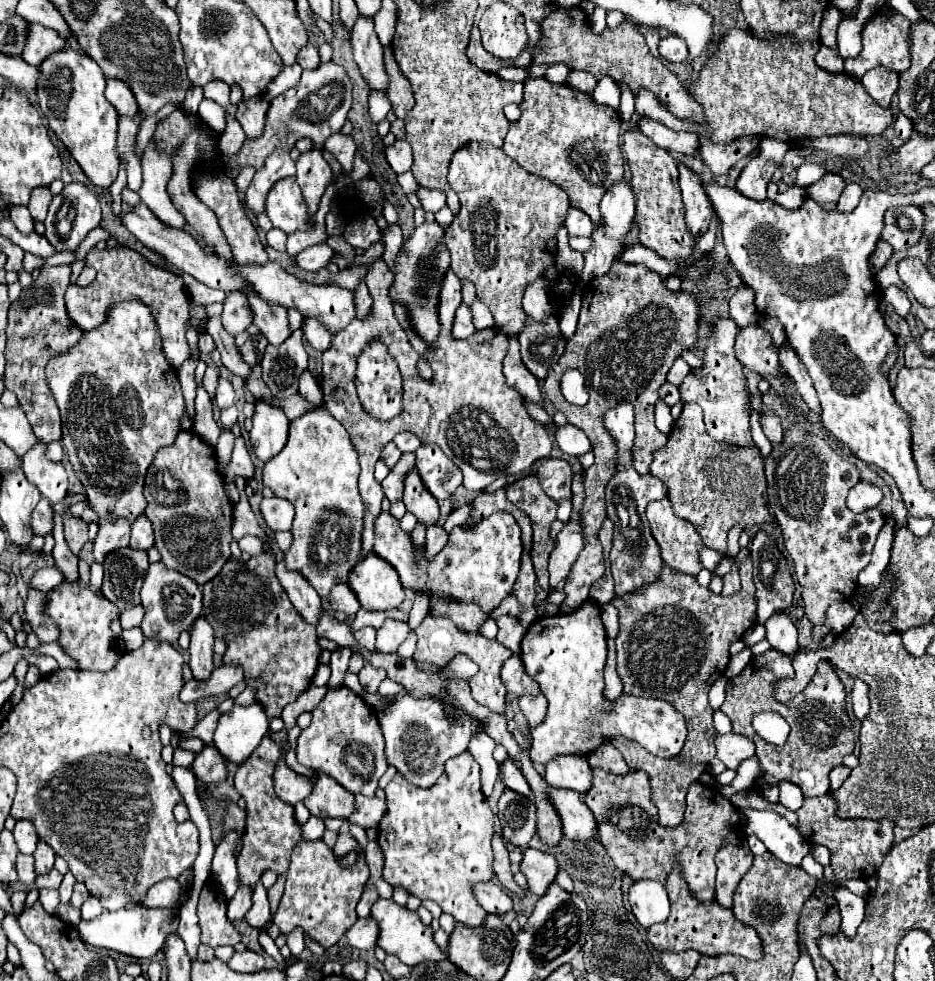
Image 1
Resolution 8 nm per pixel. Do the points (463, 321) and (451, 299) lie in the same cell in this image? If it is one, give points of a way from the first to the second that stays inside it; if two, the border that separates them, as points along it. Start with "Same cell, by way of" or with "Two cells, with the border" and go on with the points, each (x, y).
Two cells, with the border (452, 332), (453, 320), (455, 314), (457, 313), (457, 308), (459, 308), (459, 306), (461, 306), (461, 304), (463, 303)

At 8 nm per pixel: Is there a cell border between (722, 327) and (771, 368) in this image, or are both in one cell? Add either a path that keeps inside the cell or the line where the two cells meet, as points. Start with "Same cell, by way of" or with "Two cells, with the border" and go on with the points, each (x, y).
Two cells, with the border (740, 329), (735, 340), (734, 353), (735, 358), (737, 358), (737, 360), (744, 367)

